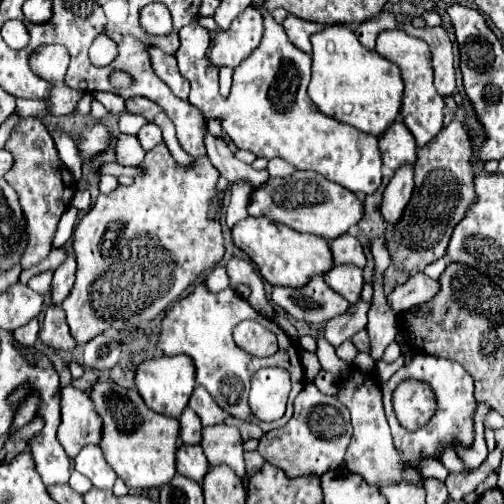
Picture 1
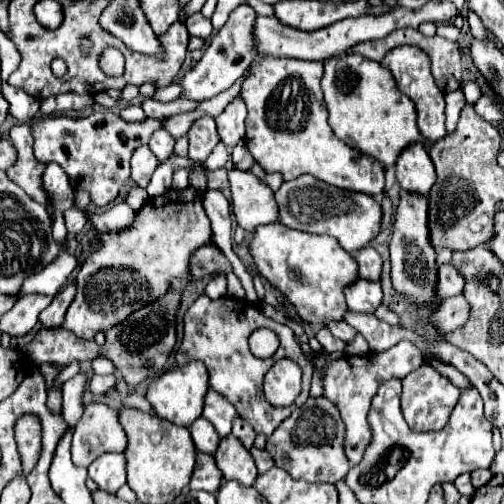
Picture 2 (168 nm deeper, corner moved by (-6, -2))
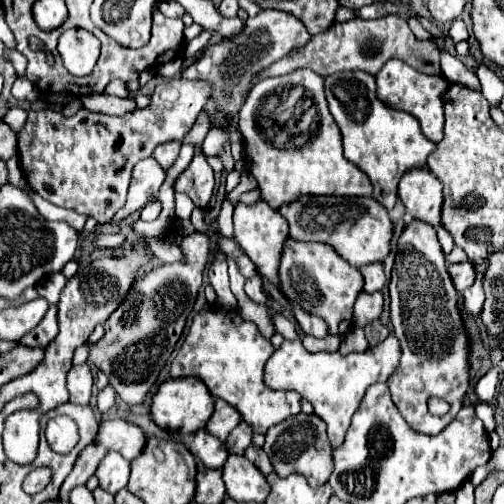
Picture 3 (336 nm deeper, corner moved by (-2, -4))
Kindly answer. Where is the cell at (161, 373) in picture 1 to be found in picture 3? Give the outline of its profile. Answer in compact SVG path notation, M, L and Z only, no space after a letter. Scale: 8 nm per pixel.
M194 377L168 379L160 383L156 395L152 397L152 419L160 429L178 431L182 435L192 435L206 427L210 413L214 411L214 397L206 389L206 385Z

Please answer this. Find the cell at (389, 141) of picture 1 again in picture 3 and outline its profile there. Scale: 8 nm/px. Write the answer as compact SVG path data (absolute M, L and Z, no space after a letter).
M426 167L414 169L414 173L406 173L406 177L402 177L398 195L414 219L424 221L436 229L442 251L448 255L454 247L454 241L442 225L442 183Z

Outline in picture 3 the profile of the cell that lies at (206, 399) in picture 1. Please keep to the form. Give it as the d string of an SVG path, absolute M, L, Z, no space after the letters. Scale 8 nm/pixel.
M216 399L216 407L214 407L214 413L206 425L206 431L212 433L214 437L218 437L220 441L226 441L226 437L240 423L240 419L242 419L240 413L232 405L228 405L222 399Z

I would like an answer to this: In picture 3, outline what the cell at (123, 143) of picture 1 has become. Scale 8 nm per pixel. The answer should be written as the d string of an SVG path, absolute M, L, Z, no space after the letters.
M154 157L138 161L138 165L134 167L134 173L132 173L126 205L114 215L112 225L118 225L132 213L140 211L150 199L154 199L158 195L160 185L164 183L164 179L166 179L166 173Z

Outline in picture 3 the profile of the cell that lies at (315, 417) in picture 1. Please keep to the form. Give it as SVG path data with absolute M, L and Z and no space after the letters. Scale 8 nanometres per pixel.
M298 413L298 417L290 417L290 421L284 421L282 425L274 425L272 429L268 429L266 443L262 445L262 449L270 457L270 463L280 477L298 473L306 477L310 487L320 487L326 483L326 477L330 477L332 445L326 435L326 423L314 413Z

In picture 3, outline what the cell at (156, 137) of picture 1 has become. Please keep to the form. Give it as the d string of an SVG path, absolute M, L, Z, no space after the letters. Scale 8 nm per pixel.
M168 141L166 145L160 145L160 147L154 151L154 157L156 157L156 161L158 161L164 169L170 169L170 167L174 165L178 153L180 153L180 143L178 143L178 141Z

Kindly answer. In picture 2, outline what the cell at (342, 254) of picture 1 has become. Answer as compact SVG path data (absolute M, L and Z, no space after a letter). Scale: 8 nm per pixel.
M370 245L362 247L362 251L356 251L354 259L358 263L358 277L370 279L370 281L378 281L380 279L382 259L380 259L380 255Z

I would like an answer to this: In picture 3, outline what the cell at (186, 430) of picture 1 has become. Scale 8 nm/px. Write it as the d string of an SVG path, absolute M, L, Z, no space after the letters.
M200 429L194 435L190 451L194 453L194 457L198 457L210 469L220 469L226 463L228 455L230 455L226 445L220 439L216 439L214 435L210 435L208 431L204 431L204 429Z

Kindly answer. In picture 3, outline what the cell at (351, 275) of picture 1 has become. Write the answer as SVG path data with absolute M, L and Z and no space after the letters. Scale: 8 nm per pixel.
M360 293L358 301L354 303L354 325L366 327L368 323L380 319L382 313L382 293Z

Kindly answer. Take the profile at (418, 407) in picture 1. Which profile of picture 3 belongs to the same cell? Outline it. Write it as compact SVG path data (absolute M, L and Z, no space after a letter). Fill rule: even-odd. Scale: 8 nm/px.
M416 221L414 227L406 227L398 239L390 299L392 327L402 351L396 371L386 381L392 401L414 431L438 435L452 423L464 405L470 383L470 337L462 323L462 313L458 309L460 293L454 289L452 277L448 275L444 253L430 225L422 225L422 221ZM432 395L450 403L450 411L444 417L428 413L426 403Z

